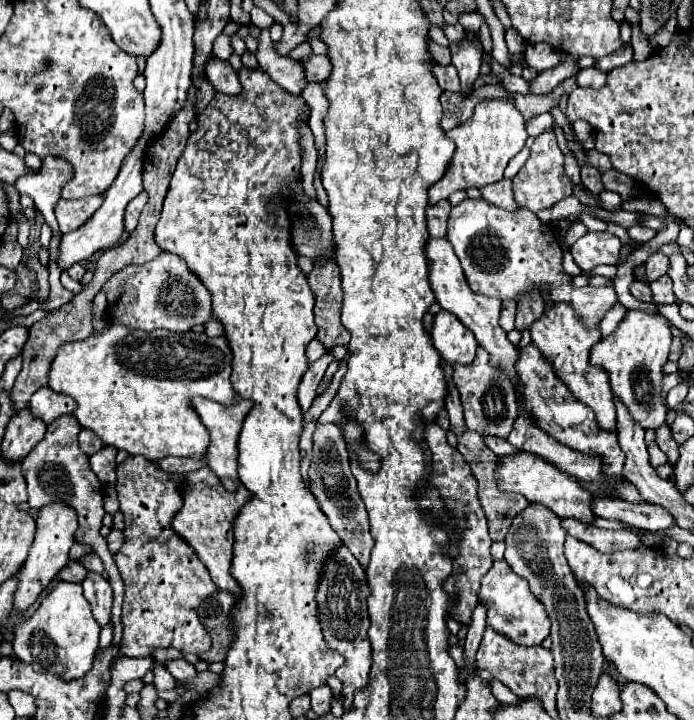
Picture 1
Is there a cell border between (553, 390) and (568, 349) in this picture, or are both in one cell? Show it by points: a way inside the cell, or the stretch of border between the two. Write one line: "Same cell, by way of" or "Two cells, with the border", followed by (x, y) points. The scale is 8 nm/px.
Two cells, with the border (545, 358), (552, 365), (553, 371), (561, 380), (561, 383), (566, 385), (566, 388), (569, 388), (573, 395)

